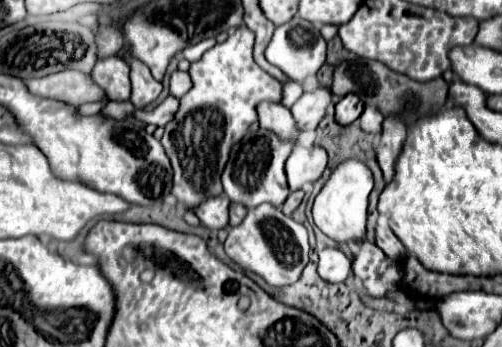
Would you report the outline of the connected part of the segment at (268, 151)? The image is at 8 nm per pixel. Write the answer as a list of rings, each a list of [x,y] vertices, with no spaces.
[[[257,128],[255,132],[249,130],[241,142],[231,148],[229,162],[223,170],[223,192],[231,202],[239,202],[245,208],[255,208],[263,202],[273,206],[281,206],[289,196],[289,186],[285,178],[285,160],[291,154],[295,140],[283,140],[275,132],[267,128]]]

